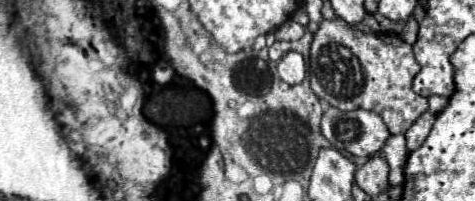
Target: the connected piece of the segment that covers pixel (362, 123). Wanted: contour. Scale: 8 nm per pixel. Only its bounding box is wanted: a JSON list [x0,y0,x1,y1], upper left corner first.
[321,106,391,156]

